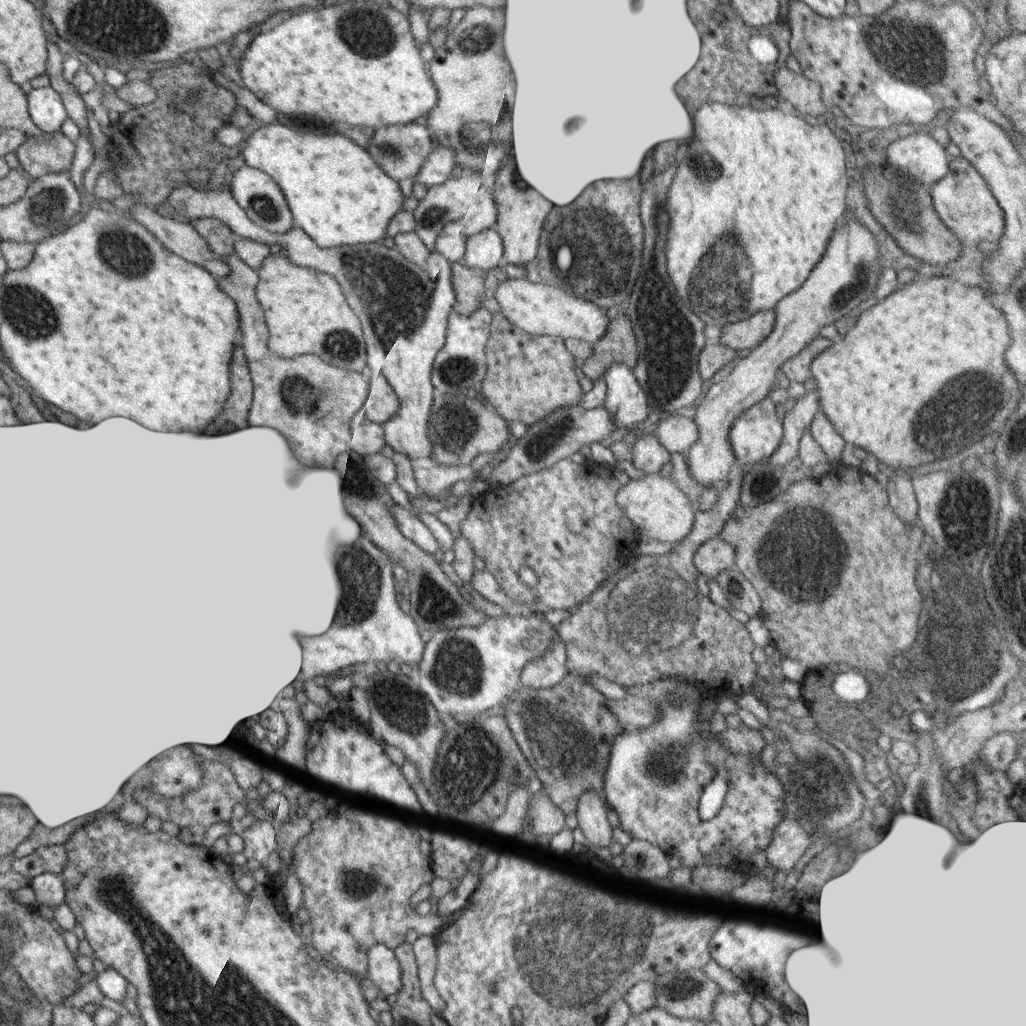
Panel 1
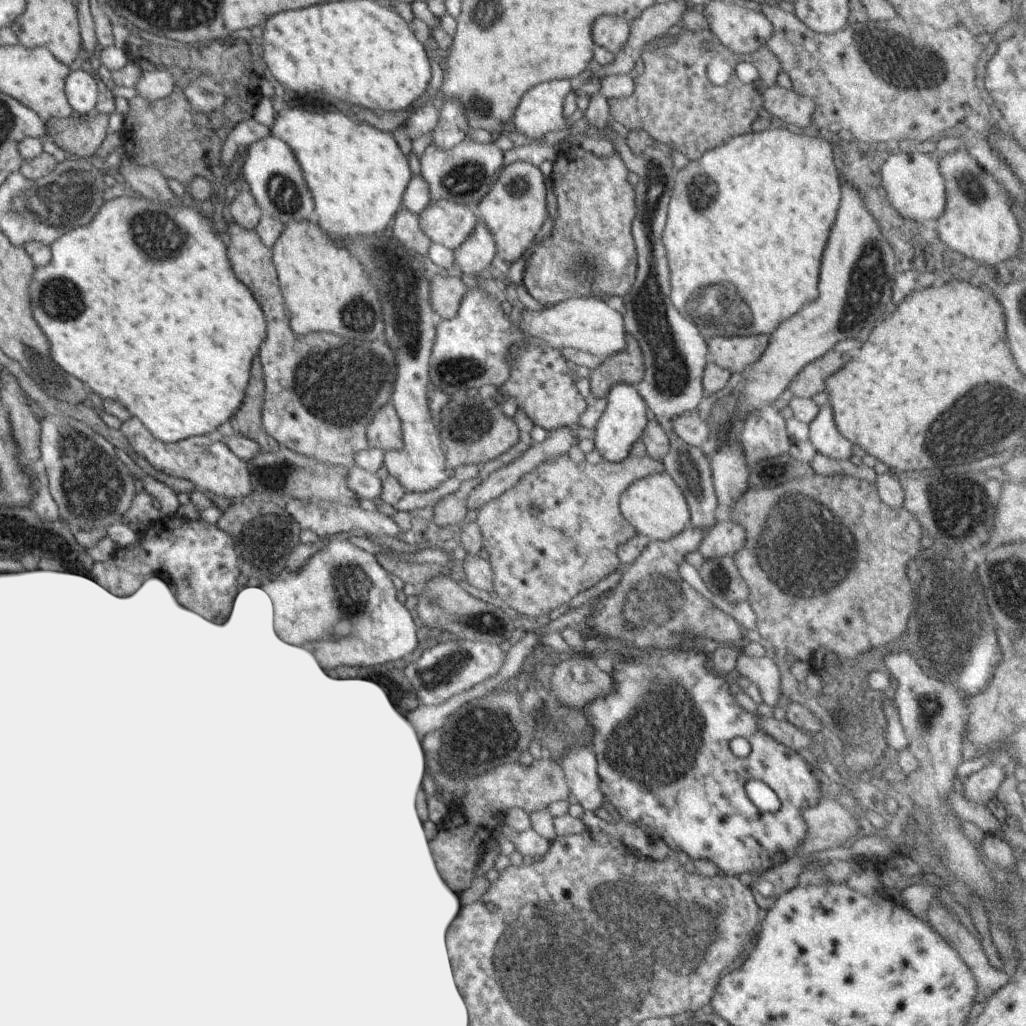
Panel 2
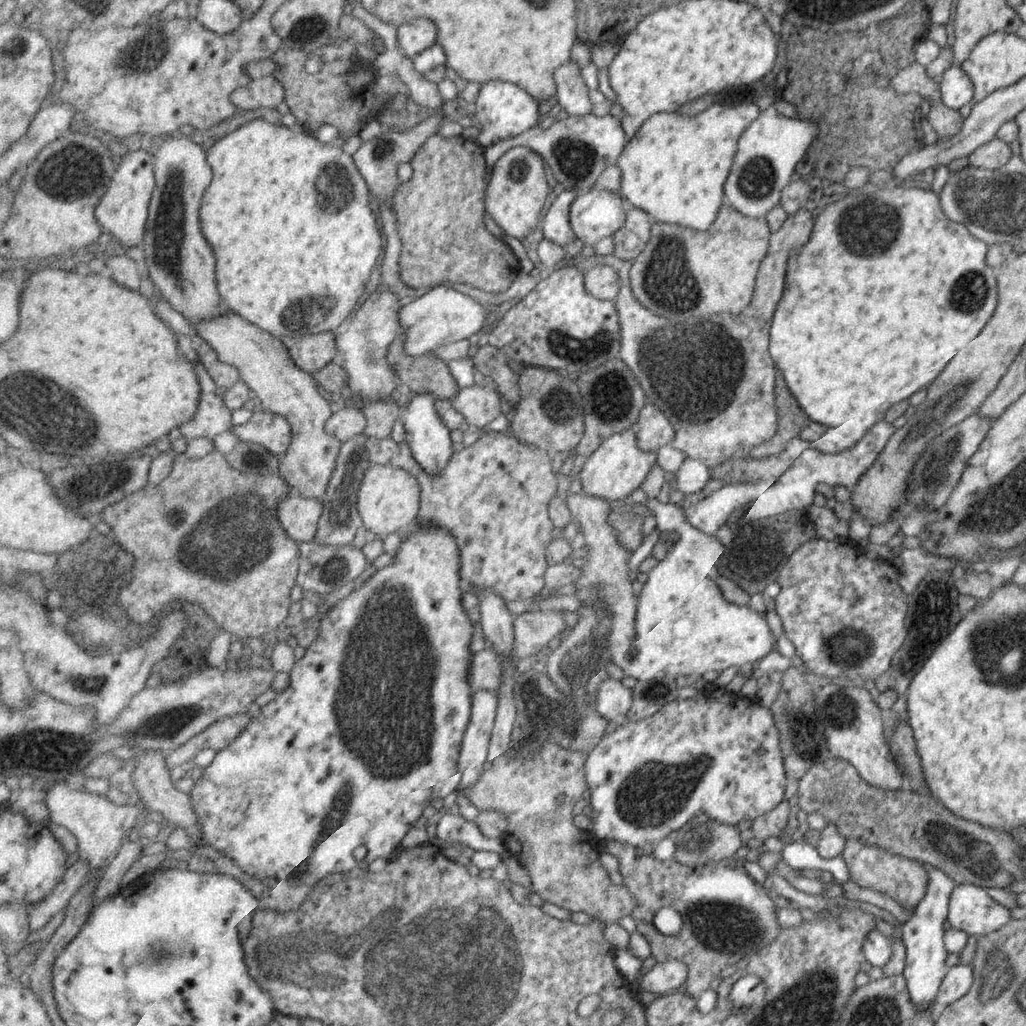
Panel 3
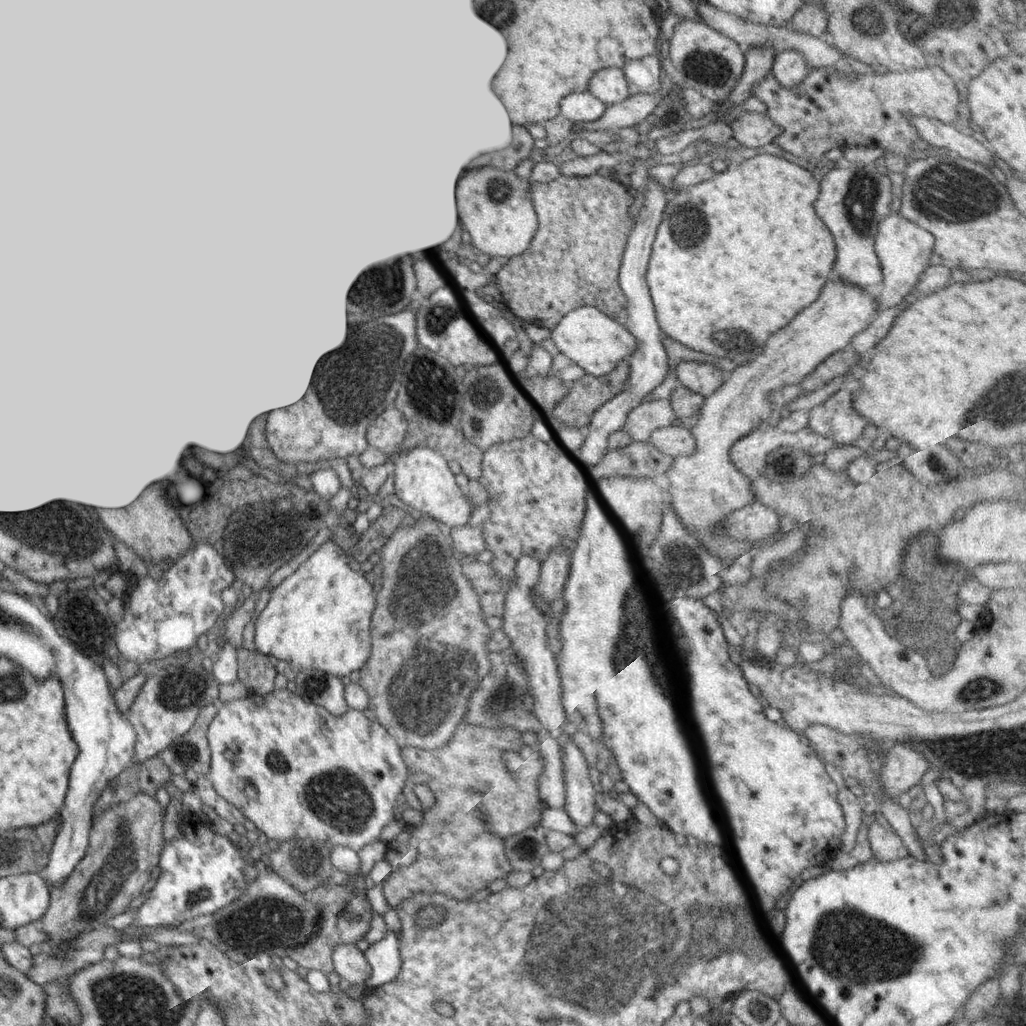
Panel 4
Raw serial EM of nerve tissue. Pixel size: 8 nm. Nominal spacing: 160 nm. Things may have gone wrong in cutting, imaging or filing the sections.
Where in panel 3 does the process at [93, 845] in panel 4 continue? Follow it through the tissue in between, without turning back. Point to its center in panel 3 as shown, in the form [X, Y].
[869, 866]

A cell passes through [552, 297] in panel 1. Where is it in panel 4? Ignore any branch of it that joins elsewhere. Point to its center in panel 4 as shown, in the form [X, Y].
[594, 341]

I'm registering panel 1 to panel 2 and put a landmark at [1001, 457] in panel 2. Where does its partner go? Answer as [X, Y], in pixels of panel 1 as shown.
[997, 445]

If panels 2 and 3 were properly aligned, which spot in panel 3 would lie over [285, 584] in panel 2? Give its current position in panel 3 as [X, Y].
[727, 594]

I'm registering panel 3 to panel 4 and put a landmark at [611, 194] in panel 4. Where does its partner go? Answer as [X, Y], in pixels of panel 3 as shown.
[408, 160]

